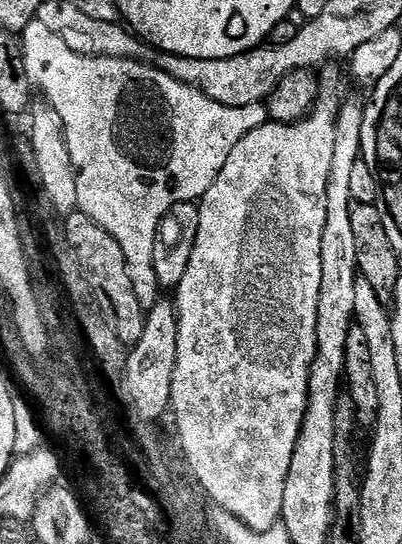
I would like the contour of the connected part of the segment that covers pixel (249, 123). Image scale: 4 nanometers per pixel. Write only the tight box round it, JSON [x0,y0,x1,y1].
[21,20,269,308]

